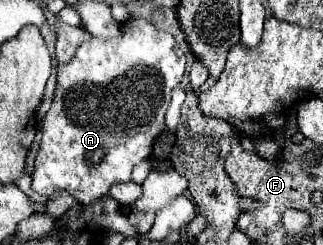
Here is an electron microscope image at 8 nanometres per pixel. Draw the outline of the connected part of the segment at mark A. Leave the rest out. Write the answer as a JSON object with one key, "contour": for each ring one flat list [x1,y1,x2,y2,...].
{"contour":[[130,20,130,22,126,22,120,28,120,34,116,38,110,38,110,40,90,38,90,40,82,42,78,46,74,58,68,64,60,64,58,66,58,84,56,84,54,100,52,100,52,106,46,112,44,120,42,120,42,140,40,140,40,148,38,148,38,154,36,154,36,166,34,166,34,172,32,172,32,190,38,192,38,194,42,194,42,196,46,196,46,198,50,198,56,192,70,192,80,204,86,206,86,204,92,204,94,200,106,196,110,192,112,184,116,184,116,182,128,182,130,174,132,174,132,168,151,156,156,136,166,128,164,114,166,114,166,108,170,104,170,92,182,80,184,70,186,70,186,56,180,50,180,46,176,44,174,36,168,34,168,32,158,30,148,20]]}

